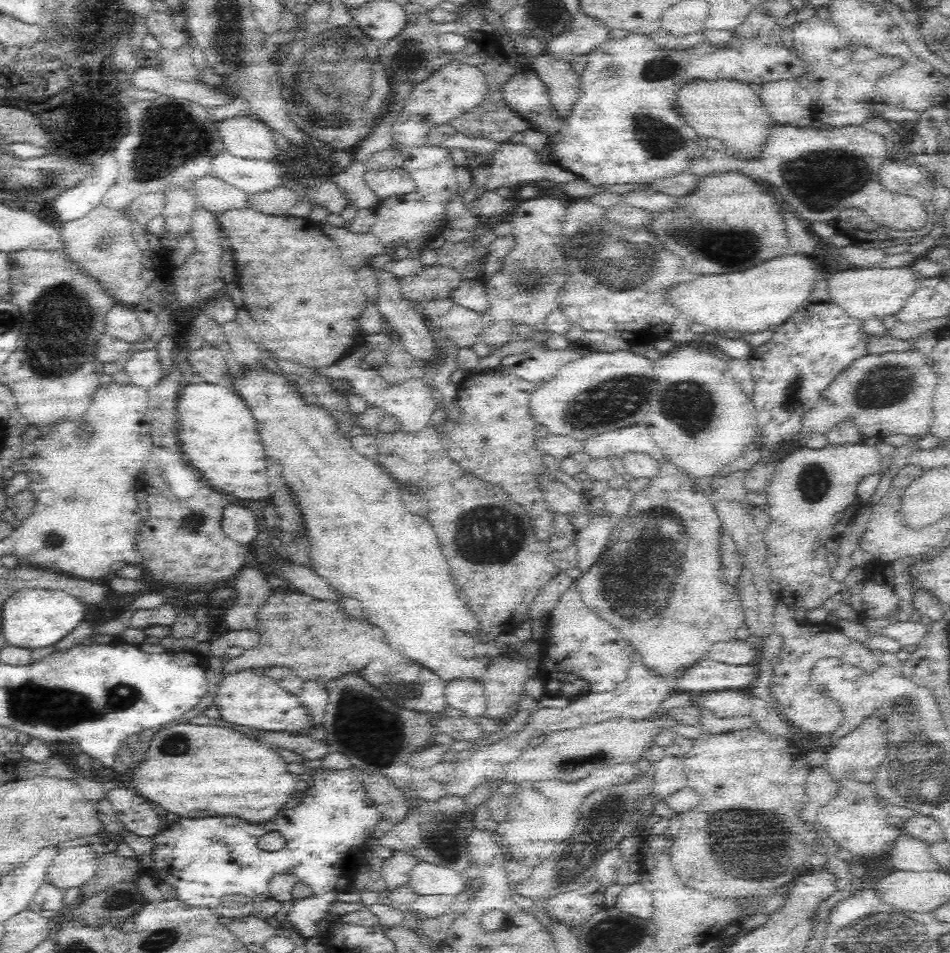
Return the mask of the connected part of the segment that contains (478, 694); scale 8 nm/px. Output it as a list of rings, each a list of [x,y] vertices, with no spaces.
[[[456,680],[445,686],[447,707],[462,712],[462,717],[479,720],[486,717],[486,698],[481,682]]]

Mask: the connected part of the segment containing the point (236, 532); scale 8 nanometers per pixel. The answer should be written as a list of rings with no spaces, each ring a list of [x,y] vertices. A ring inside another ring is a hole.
[[[231,504],[225,508],[222,528],[230,540],[246,547],[256,540],[262,527],[256,523],[256,519],[250,509]]]

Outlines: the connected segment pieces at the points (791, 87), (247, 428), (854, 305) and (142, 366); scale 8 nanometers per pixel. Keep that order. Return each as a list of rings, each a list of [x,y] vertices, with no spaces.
[[[798,81],[766,83],[761,90],[761,101],[775,125],[796,125],[801,118],[814,120],[811,94]]]
[[[188,383],[181,389],[177,410],[180,428],[178,436],[182,438],[180,444],[184,444],[184,456],[186,456],[186,460],[194,462],[196,472],[202,474],[202,478],[206,480],[208,486],[212,486],[218,492],[232,494],[232,496],[244,500],[263,500],[266,499],[266,496],[270,496],[268,480],[266,480],[268,460],[266,460],[266,452],[260,444],[258,424],[238,394],[228,394],[223,384]]]
[[[910,266],[844,270],[844,272],[836,272],[828,280],[828,290],[832,302],[836,302],[850,318],[882,320],[886,316],[898,314],[904,308],[904,304],[911,301],[916,289],[920,288],[920,278]]]
[[[156,349],[139,351],[127,361],[124,368],[130,384],[143,389],[154,388],[163,378],[161,358]]]

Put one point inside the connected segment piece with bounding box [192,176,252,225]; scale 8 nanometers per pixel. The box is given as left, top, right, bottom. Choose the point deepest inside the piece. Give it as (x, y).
(215, 195)

